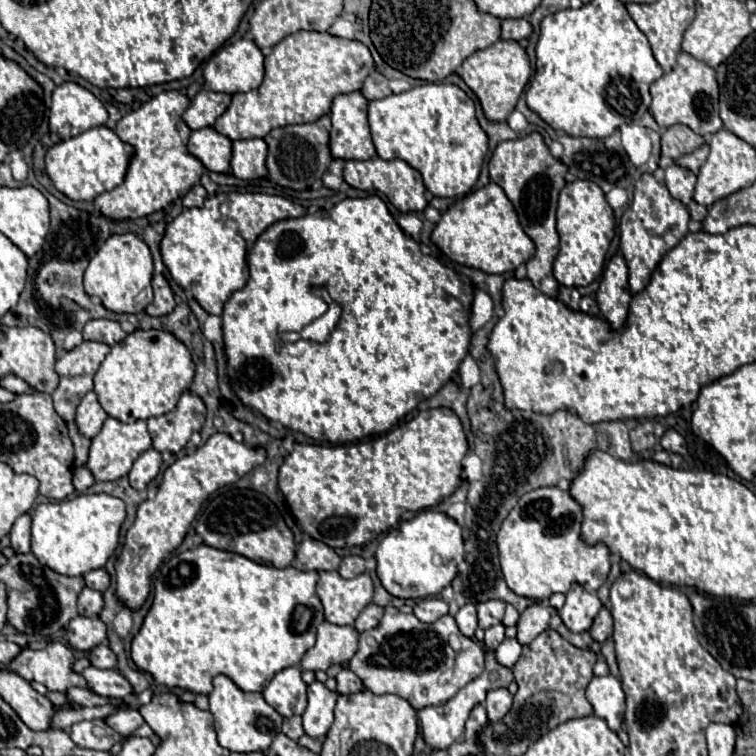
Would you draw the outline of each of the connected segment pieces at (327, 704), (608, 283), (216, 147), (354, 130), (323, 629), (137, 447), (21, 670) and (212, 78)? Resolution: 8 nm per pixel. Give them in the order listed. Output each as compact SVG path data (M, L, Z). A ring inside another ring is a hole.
M314 681L308 685L308 707L302 715L306 735L320 739L328 733L336 699L338 699L338 693L330 691L324 683Z
M620 255L612 257L612 261L608 263L600 281L600 289L596 293L596 301L610 329L618 329L624 325L632 293L628 287L628 267Z
M214 127L196 129L190 135L188 151L198 157L206 169L216 173L228 173L230 171L230 159L232 159L232 141L218 133Z
M360 93L338 95L332 103L330 151L336 159L372 159L376 147L368 125L368 99Z
M324 621L318 627L316 645L306 651L300 661L302 669L326 671L330 665L348 663L358 651L358 631L350 625L334 625Z
M108 417L102 431L92 439L90 455L88 455L88 467L96 481L116 481L124 475L128 475L132 463L138 459L140 453L148 451L152 447L150 433L146 429L146 421L134 421L134 423L122 423L114 417Z
M60 641L48 643L46 649L24 649L8 665L10 671L16 671L24 679L40 681L48 691L66 691L70 687L88 689L86 679L72 669L74 665L72 649Z
M238 39L220 47L204 67L206 87L220 93L246 93L264 77L264 55L252 39Z

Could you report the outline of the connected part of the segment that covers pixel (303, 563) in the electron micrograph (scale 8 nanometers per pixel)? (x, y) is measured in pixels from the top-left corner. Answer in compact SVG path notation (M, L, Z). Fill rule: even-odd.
M304 537L298 545L296 559L292 565L300 571L334 571L338 569L340 561L342 559L332 547L312 537Z

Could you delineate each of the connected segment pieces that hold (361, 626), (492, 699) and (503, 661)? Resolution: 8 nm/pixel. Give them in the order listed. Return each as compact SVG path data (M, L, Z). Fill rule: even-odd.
M370 603L370 605L362 611L362 615L358 615L358 619L356 619L356 629L358 629L360 633L362 633L362 631L368 631L368 629L374 629L374 627L380 623L382 615L384 615L384 609L382 609L380 605Z
M494 689L488 693L484 707L488 711L488 719L494 723L498 719L502 719L510 707L512 707L512 693L508 689Z
M504 639L494 651L494 657L502 667L514 667L514 663L520 657L520 651L522 651L522 645L516 639Z

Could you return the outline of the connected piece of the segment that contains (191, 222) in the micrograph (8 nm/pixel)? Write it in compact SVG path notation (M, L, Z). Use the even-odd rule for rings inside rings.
M220 193L208 197L202 207L184 209L168 227L162 239L162 259L174 281L190 289L194 299L210 313L222 315L226 299L248 281L246 255L258 235L280 219L302 217L306 209L290 199L266 193Z

